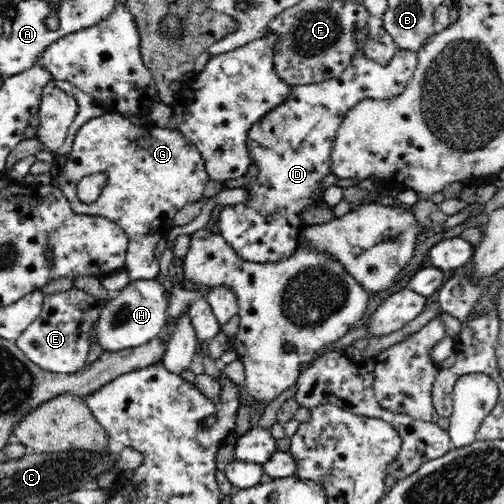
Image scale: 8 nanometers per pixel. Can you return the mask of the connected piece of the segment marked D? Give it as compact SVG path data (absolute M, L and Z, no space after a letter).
M399 49L387 65L378 64L366 55L356 55L338 78L328 79L318 84L305 84L294 87L285 103L270 110L262 120L254 124L248 132L246 147L252 164L258 167L257 177L244 189L248 189L248 200L234 205L225 205L218 218L219 233L234 248L240 258L257 263L277 263L287 259L297 249L297 240L308 225L298 214L306 208L322 202L314 196L324 191L322 180L331 173L331 152L334 139L345 114L355 104L364 99L388 100L402 95L417 67L417 54L414 51Z

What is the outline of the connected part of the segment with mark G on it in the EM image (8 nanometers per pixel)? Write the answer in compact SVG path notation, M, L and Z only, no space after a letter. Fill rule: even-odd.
M105 112L98 118L88 120L74 136L72 151L67 162L61 160L58 186L70 201L76 214L99 216L116 223L126 233L129 243L125 256L124 269L130 280L148 280L156 278L159 265L154 250L156 244L168 236L174 228L174 214L183 206L204 198L202 191L209 180L201 152L177 129L164 129L155 125L136 125L126 116L117 112ZM107 172L107 183L99 197L92 203L84 203L76 195L76 185L84 176Z

